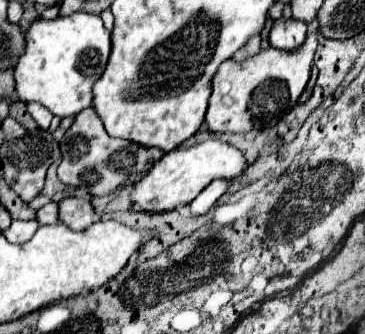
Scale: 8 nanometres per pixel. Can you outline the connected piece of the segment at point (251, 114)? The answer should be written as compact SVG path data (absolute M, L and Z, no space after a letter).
M315 30L309 32L301 48L297 48L297 52L285 52L269 46L267 50L261 50L259 54L243 62L223 62L217 74L213 76L213 92L205 116L207 128L211 132L223 134L247 132L253 128L261 130L265 126L271 126L283 114L287 114L297 104L311 76L311 62L317 48L317 36L319 34Z

